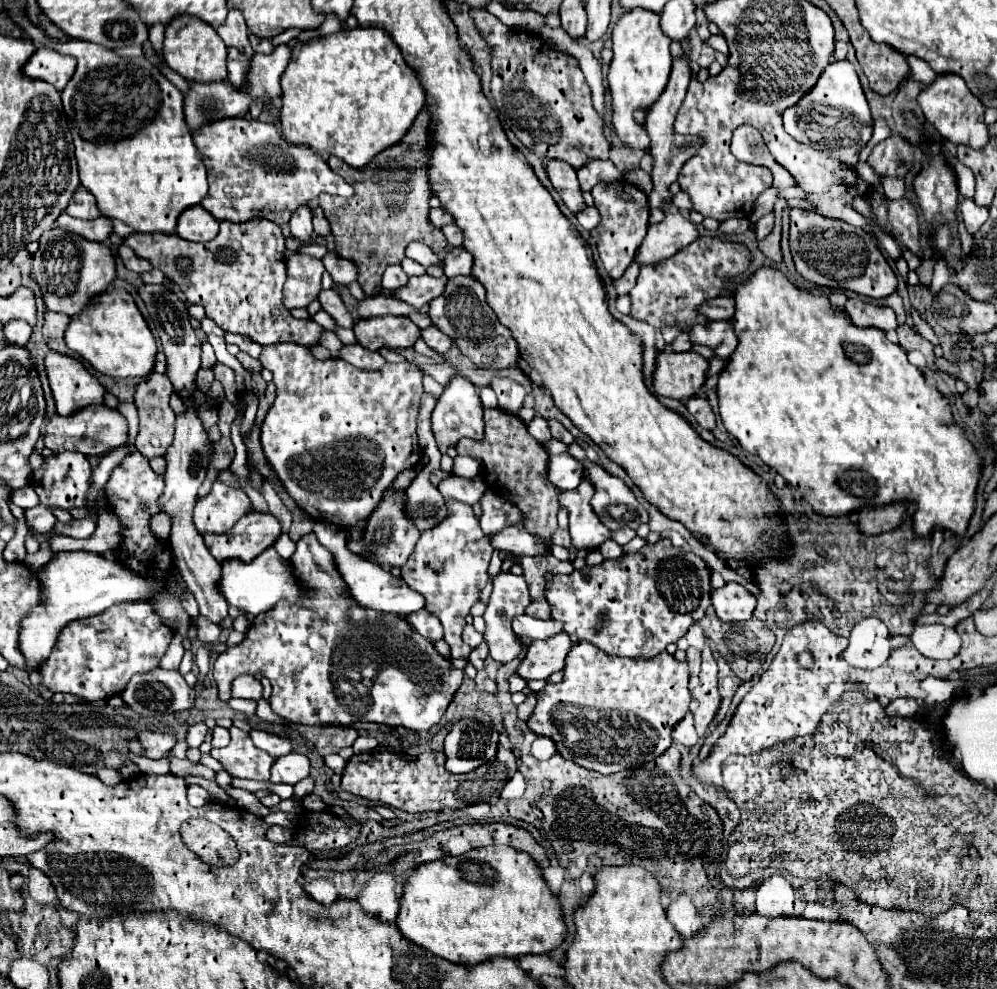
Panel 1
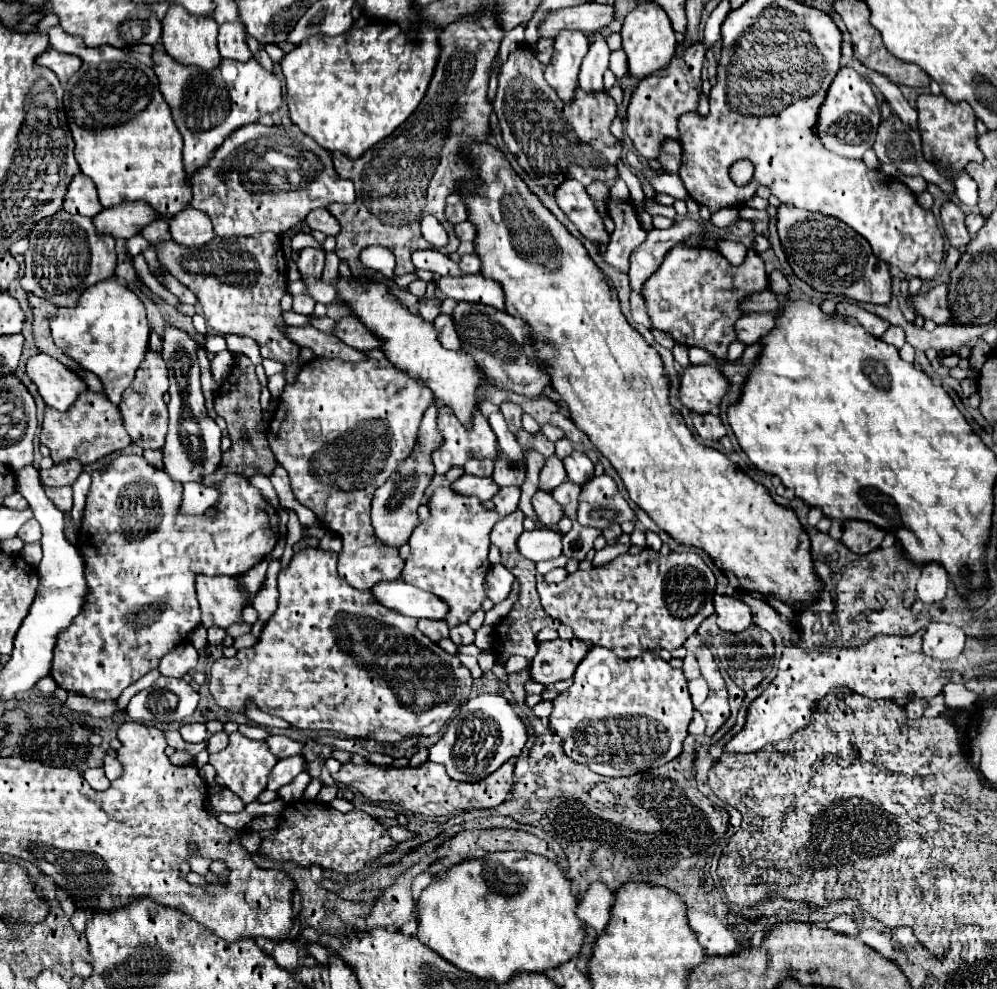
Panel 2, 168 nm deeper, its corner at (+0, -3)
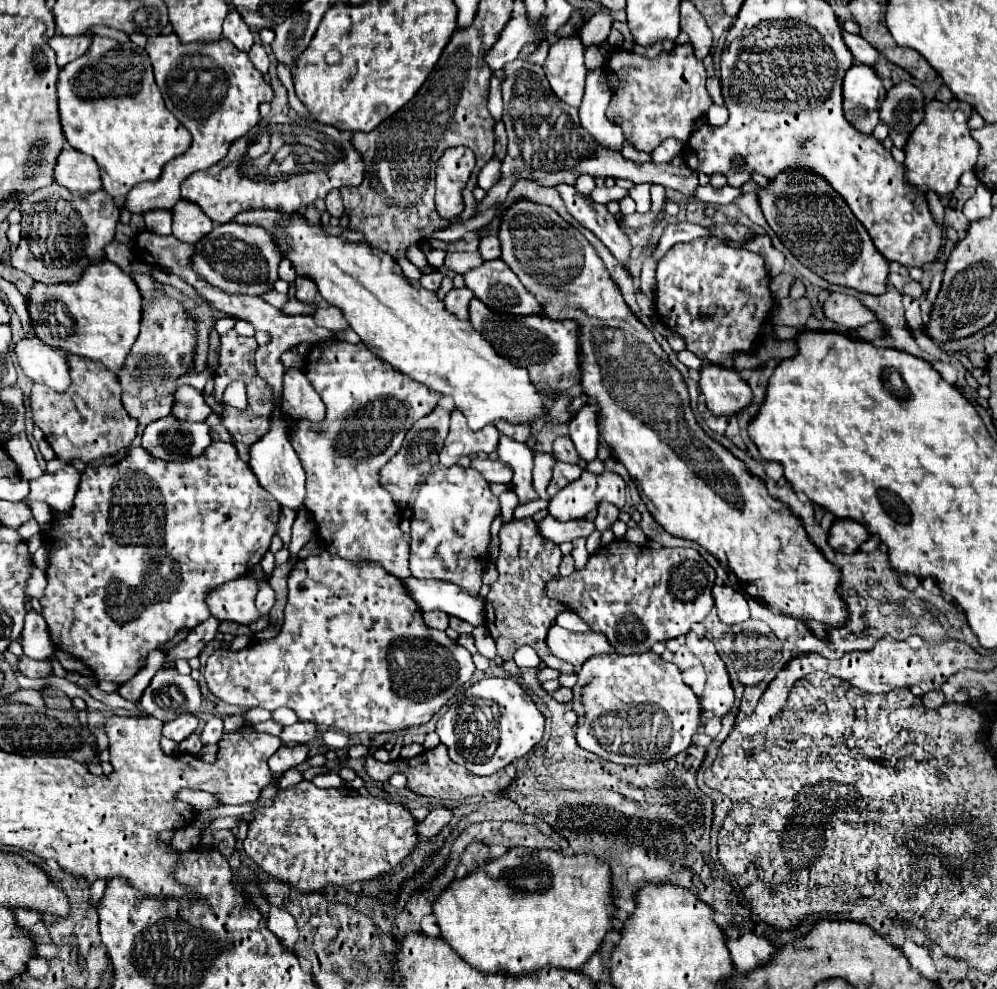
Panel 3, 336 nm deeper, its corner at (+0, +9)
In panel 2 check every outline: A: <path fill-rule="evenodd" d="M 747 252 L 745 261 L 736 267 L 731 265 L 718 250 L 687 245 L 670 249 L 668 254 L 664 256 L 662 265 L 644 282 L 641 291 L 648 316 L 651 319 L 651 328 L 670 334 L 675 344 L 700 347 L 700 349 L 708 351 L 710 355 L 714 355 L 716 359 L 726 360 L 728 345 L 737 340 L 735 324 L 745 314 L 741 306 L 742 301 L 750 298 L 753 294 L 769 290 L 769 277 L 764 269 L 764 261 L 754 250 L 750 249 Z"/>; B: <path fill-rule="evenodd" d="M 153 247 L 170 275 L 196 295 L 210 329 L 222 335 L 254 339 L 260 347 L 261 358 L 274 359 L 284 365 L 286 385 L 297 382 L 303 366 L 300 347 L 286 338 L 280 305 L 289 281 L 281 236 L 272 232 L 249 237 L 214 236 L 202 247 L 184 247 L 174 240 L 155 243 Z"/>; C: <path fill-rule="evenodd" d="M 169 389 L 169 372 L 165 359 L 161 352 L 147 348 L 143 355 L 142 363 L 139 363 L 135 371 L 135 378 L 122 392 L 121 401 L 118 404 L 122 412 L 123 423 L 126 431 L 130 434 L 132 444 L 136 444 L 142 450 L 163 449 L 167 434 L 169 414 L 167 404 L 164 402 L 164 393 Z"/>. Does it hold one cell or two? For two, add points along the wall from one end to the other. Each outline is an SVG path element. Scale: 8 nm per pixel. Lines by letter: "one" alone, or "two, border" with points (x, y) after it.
A: one
B: one
C: one

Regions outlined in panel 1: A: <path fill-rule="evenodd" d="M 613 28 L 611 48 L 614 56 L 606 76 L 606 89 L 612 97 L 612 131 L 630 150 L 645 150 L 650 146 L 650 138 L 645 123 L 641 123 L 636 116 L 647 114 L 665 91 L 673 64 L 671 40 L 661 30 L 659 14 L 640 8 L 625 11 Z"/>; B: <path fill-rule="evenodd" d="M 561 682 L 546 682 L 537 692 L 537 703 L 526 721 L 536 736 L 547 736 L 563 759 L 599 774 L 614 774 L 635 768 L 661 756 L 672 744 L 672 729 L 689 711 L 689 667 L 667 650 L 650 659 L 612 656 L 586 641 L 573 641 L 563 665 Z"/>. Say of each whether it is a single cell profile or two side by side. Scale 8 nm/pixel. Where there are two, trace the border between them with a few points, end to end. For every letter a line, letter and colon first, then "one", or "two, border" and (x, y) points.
A: one
B: one

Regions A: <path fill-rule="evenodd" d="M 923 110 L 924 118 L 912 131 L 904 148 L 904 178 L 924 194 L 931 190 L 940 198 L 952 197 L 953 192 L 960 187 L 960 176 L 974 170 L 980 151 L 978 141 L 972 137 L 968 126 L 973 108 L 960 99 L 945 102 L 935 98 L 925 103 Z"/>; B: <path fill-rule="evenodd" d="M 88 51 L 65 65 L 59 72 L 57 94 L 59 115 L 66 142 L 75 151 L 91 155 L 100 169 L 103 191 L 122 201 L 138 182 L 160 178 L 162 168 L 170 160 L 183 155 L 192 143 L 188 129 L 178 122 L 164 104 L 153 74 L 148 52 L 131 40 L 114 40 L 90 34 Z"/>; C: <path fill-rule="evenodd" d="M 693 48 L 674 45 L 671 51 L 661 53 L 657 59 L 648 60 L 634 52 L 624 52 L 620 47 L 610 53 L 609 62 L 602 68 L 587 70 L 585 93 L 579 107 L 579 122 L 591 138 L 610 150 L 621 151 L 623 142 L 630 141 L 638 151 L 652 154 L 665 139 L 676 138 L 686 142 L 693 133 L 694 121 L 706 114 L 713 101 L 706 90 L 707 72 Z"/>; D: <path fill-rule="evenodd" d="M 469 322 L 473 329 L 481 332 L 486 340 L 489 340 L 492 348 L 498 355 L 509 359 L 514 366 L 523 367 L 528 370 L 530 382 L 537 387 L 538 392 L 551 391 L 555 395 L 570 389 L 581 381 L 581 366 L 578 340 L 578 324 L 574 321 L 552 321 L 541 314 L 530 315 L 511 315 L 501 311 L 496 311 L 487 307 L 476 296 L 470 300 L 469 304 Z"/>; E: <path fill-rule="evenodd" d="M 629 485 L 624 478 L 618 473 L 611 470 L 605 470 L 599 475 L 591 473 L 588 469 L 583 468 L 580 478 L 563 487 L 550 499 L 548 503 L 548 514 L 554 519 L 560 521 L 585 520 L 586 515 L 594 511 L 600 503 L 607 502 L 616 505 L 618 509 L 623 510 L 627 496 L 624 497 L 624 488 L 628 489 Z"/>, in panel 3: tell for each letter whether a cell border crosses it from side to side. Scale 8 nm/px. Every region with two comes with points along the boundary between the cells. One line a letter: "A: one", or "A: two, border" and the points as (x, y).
A: one
B: one
C: two, border (603, 67), (612, 95), (605, 114), (608, 119), (621, 128), (625, 139)
D: one
E: one

